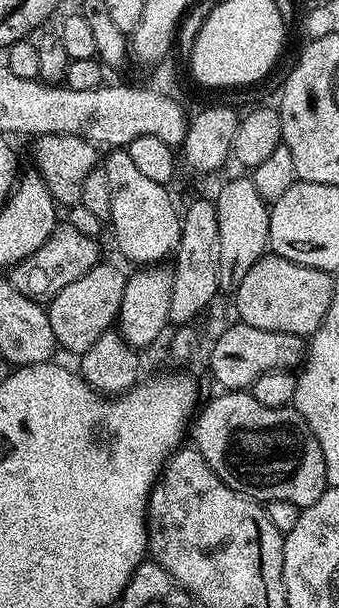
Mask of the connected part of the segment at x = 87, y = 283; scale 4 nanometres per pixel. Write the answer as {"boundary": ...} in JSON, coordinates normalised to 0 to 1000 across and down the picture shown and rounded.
{"boundary":[[[289,434],[268,441],[268,447],[233,454],[221,467],[198,467],[174,487],[139,498],[150,546],[162,546],[162,559],[183,577],[206,576],[218,586],[254,582],[298,553],[336,541],[363,500],[372,462],[372,446],[345,438]]]}

